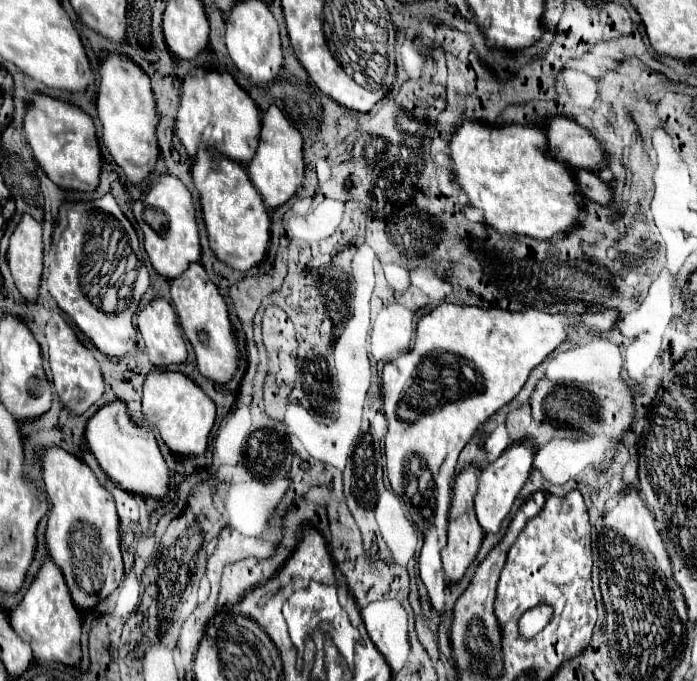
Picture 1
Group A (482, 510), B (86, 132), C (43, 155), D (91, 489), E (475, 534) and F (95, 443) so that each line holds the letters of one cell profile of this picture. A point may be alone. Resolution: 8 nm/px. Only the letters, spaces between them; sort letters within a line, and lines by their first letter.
A
B C
D
E
F

